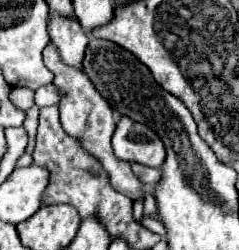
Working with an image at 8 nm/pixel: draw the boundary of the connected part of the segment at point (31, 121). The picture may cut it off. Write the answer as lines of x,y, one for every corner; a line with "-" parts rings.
36,105
28,109
26,113
26,119
23,123
23,127
29,134
29,144
25,149
26,153
32,154
35,147
35,139
37,133
37,116
39,115
39,108

